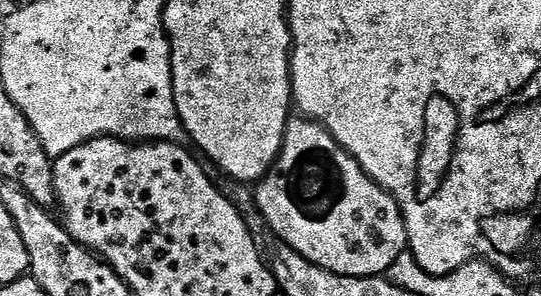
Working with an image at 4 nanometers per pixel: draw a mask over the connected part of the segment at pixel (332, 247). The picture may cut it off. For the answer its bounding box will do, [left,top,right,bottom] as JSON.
[255,117,411,278]

